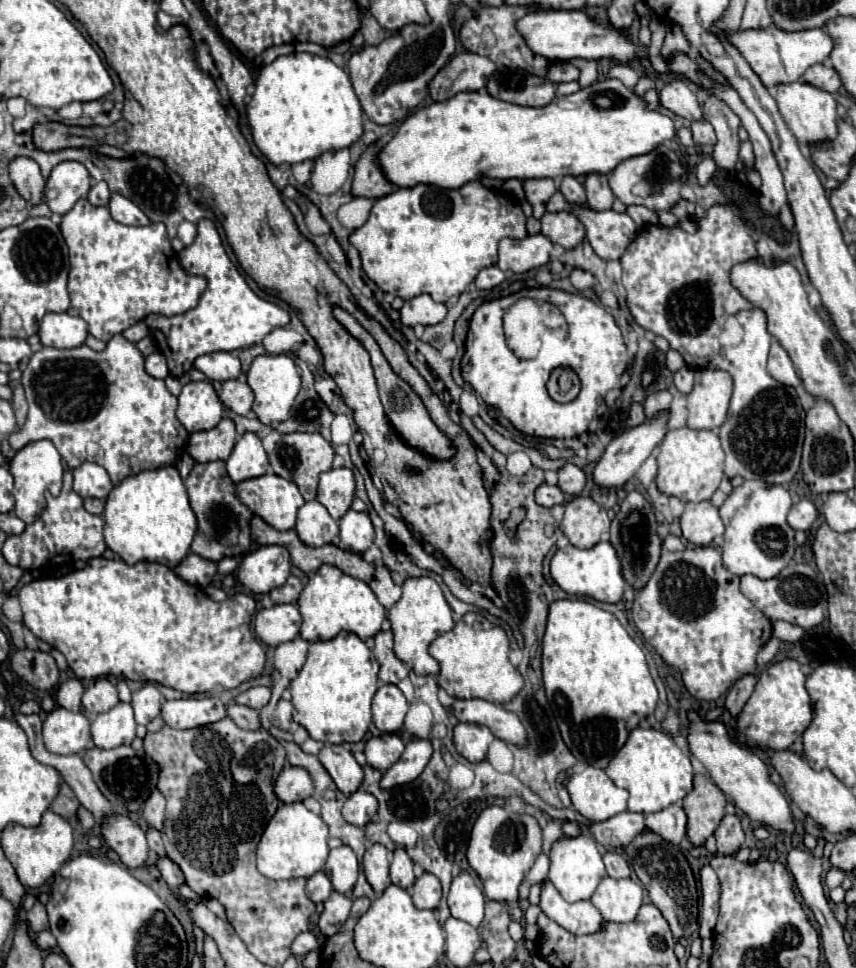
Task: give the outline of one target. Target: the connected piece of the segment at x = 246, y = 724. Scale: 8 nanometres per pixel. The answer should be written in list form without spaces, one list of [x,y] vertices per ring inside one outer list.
[[[232,704],[228,706],[228,716],[244,730],[258,730],[260,728],[260,714],[248,706],[240,706],[240,704]]]

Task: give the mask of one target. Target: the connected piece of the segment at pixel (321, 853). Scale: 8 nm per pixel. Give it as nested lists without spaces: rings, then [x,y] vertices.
[[[302,802],[282,804],[278,812],[268,822],[258,848],[256,862],[258,872],[272,880],[288,880],[288,878],[310,878],[314,872],[320,872],[328,858],[328,828],[324,820],[310,810],[304,808]]]

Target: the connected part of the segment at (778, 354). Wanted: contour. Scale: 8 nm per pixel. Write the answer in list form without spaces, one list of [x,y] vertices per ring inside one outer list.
[[[772,340],[772,348],[770,348],[770,356],[768,356],[768,372],[774,380],[778,380],[786,386],[792,386],[792,388],[802,386],[802,380],[792,364],[788,352],[780,346],[778,340]]]

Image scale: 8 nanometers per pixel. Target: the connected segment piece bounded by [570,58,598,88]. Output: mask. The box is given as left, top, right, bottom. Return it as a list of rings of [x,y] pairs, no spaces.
[[[574,58],[574,60],[570,60],[570,62],[580,68],[580,86],[582,86],[582,88],[586,88],[586,86],[590,86],[590,84],[596,82],[598,72],[596,72],[596,62],[594,62],[594,60]]]

